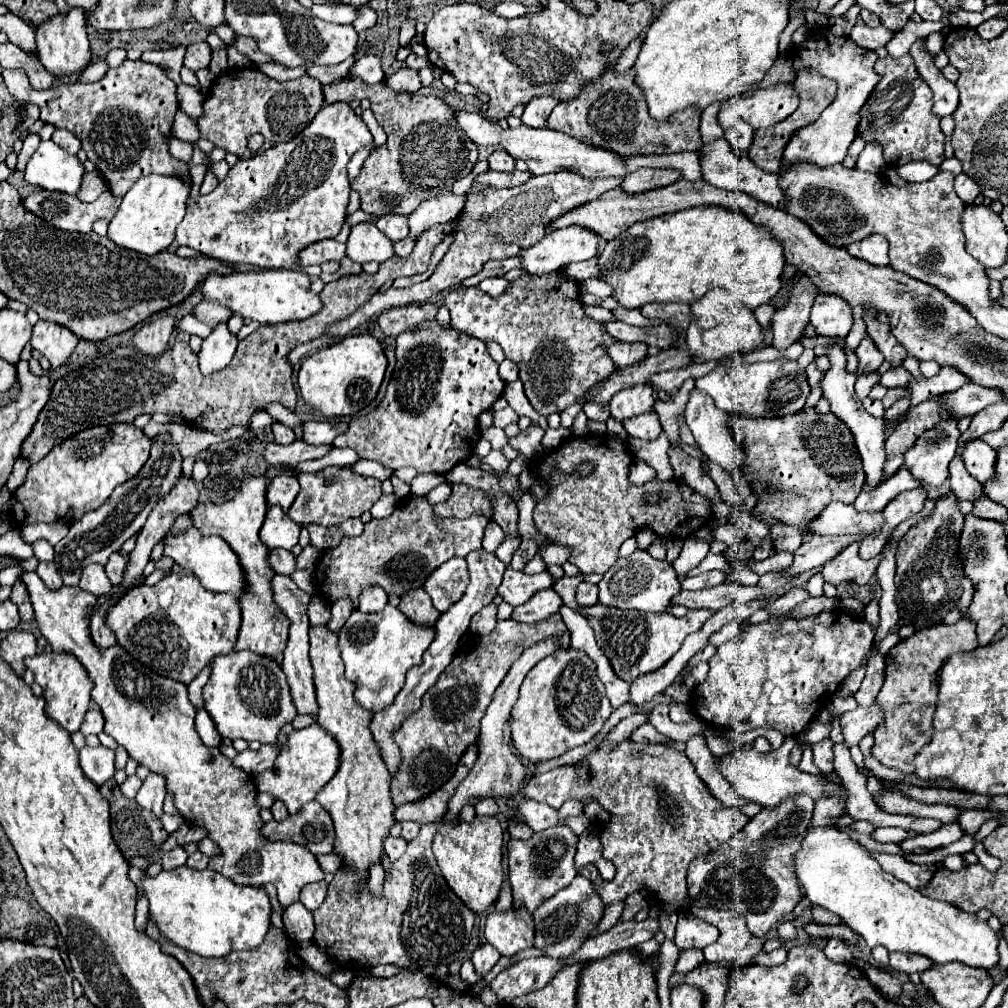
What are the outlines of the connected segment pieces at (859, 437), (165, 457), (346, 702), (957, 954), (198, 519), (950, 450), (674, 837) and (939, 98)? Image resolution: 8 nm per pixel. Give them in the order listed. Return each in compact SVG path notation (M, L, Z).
M833 344L829 346L829 354L831 358L831 370L825 372L823 380L821 380L821 386L823 386L823 398L827 398L831 402L831 412L835 416L839 416L839 420L843 420L853 436L855 436L855 444L859 448L859 454L861 454L861 460L863 460L863 468L865 468L865 474L867 474L867 486L869 488L877 488L883 480L885 480L885 420L883 418L875 418L871 414L865 412L861 400L855 396L855 390L853 390L853 384L855 384L855 378L857 374L849 374L845 370L845 354L841 350L839 344Z
M163 432L151 438L151 458L143 464L139 474L123 484L119 484L107 502L103 502L97 510L87 512L81 520L75 520L69 526L69 534L55 546L55 564L63 578L65 586L77 586L81 572L89 564L105 566L109 556L117 552L125 540L129 540L135 532L139 532L153 510L153 506L173 488L181 474L183 456L177 450L171 434Z
M327 626L309 628L309 660L313 664L313 680L319 702L317 724L331 732L341 748L341 768L329 784L317 794L317 802L331 814L335 824L335 854L343 858L343 864L351 868L363 882L369 874L369 864L381 860L383 840L389 834L395 804L391 802L391 774L381 760L379 748L371 736L369 724L373 714L359 706L353 698L355 684L345 678L343 660L339 650L339 638Z
M837 826L807 830L803 850L799 850L795 856L795 872L799 882L805 886L805 898L841 916L843 922L853 932L863 936L869 948L885 946L889 952L897 950L897 952L923 954L931 958L935 964L963 962L973 968L985 968L985 970L995 968L999 962L999 950L997 950L999 934L991 930L985 920L979 920L975 914L967 914L959 908L953 908L953 904L947 904L943 900L925 898L911 886L899 882L895 876L883 872L883 868L879 868L879 864L871 858L869 850L849 840L849 836L841 832Z
M267 470L265 476L243 476L243 486L239 494L221 506L217 504L197 504L189 516L193 520L193 526L199 528L203 534L217 534L221 536L231 550L235 550L241 570L243 570L243 580L245 580L245 590L243 596L239 598L241 612L243 612L243 624L239 630L237 646L235 650L251 650L261 656L273 658L277 664L283 662L283 648L287 644L287 630L289 630L289 618L281 612L281 608L275 606L273 602L273 590L271 590L271 580L275 576L275 570L269 566L269 548L259 540L259 528L263 526L263 516L267 512L267 501L265 500L267 480L275 474L281 474L287 470Z
M937 424L915 442L915 448L907 450L905 466L925 486L943 484L949 476L947 464L955 456L959 436L957 424Z
M601 740L597 744L597 748L593 750L593 754L583 758L583 764L589 768L589 780L585 786L579 786L575 782L575 768L577 764L569 764L563 768L555 768L549 770L545 774L533 776L529 780L525 780L523 788L521 788L521 796L533 798L537 802L547 802L551 808L559 808L565 800L597 800L603 810L607 810L611 816L609 820L603 824L603 858L611 860L617 868L617 874L611 882L605 882L597 868L583 868L579 870L579 874L583 874L597 890L597 894L603 900L603 908L609 906L611 902L617 900L625 900L629 894L633 892L641 892L647 890L656 897L658 903L673 904L679 910L691 910L691 914L695 914L701 920L707 920L709 924L719 928L719 940L715 944L715 948L705 948L705 960L707 962L717 962L717 960L731 960L733 964L749 964L751 958L755 954L761 952L763 940L755 938L747 924L745 918L737 912L725 912L723 910L715 910L715 908L693 908L687 904L687 892L685 892L685 884L687 884L687 866L689 862L705 852L713 852L719 844L727 842L737 830L741 830L747 822L749 816L745 816L737 807L725 806L723 802L719 802L717 798L711 796L711 792L707 790L705 782L695 774L695 768L691 764L691 760L687 756L679 756L679 752L675 752L673 748L667 748L665 744L633 744L627 742L625 748L621 750L609 750L609 742Z
M917 38L913 42L913 46L909 48L909 54L921 74L921 78L929 84L929 88L933 90L933 112L937 116L949 116L955 112L955 108L959 106L959 90L953 82L949 82L941 70L935 68L933 64L933 56L925 50L925 40Z

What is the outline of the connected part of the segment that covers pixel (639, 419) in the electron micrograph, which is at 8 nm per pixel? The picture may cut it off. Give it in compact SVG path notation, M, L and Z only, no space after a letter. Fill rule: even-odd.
M645 412L633 418L627 418L623 420L623 428L633 438L657 438L661 434L659 416L655 412Z

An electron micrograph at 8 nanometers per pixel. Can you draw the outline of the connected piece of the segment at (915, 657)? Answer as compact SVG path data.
M961 618L959 622L947 626L939 624L927 630L917 630L911 638L901 640L885 656L885 684L877 696L877 702L885 710L883 728L873 732L871 756L889 768L897 768L911 774L913 758L923 746L931 742L933 734L933 714L937 708L937 680L943 662L957 652L971 652L977 648L977 634L973 620Z

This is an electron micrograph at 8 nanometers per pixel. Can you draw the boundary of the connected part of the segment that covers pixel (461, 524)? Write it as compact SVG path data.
M413 498L401 504L389 518L373 518L357 538L345 538L337 548L327 550L317 566L317 584L321 594L333 602L351 598L355 608L359 594L367 586L383 586L387 594L401 596L413 588L423 586L429 574L449 558L465 558L469 552L481 548L483 530L489 524L485 516L471 516L465 520L437 520L427 498Z

